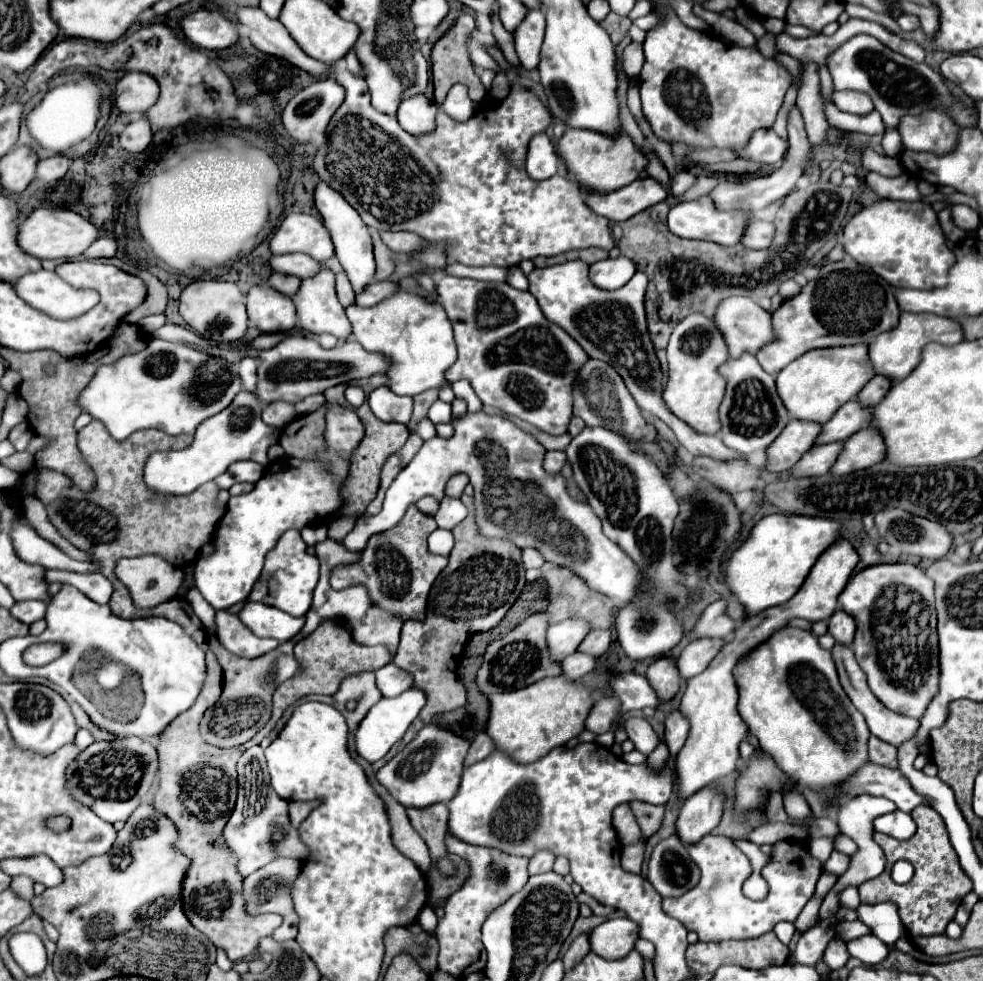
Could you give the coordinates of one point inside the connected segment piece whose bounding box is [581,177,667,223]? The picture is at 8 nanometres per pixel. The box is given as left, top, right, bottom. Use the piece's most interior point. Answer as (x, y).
(619, 205)

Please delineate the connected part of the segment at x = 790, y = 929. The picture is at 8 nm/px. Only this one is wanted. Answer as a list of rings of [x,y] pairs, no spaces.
[[[779,923],[779,925],[775,925],[773,931],[775,931],[775,935],[779,937],[781,943],[789,945],[789,941],[791,941],[791,937],[793,937],[793,933],[795,933],[795,927],[793,927],[791,923]]]

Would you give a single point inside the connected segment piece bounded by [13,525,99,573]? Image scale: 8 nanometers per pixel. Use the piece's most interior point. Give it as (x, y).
(29, 545)

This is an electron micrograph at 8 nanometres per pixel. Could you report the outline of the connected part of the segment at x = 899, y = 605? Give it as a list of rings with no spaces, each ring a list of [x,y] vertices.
[[[911,563],[873,565],[855,573],[843,593],[839,595],[839,607],[855,619],[857,633],[851,645],[857,663],[869,679],[869,687],[875,697],[891,711],[921,719],[927,705],[939,691],[939,641],[937,641],[937,617],[935,617],[935,583],[925,575],[925,599],[921,595],[923,571]]]

